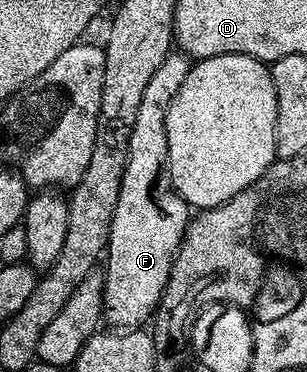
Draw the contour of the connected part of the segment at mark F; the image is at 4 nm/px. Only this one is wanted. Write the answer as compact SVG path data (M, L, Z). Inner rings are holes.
M183 51L170 52L162 59L162 67L154 71L150 83L146 83L146 91L142 91L142 103L138 103L138 116L130 131L128 162L122 175L122 187L118 187L118 203L114 203L106 264L102 269L103 316L107 324L108 321L112 324L109 326L124 331L143 326L155 314L172 270L172 260L188 229L190 207L172 186L166 168L166 111L170 111L170 103L192 67L193 62Z

